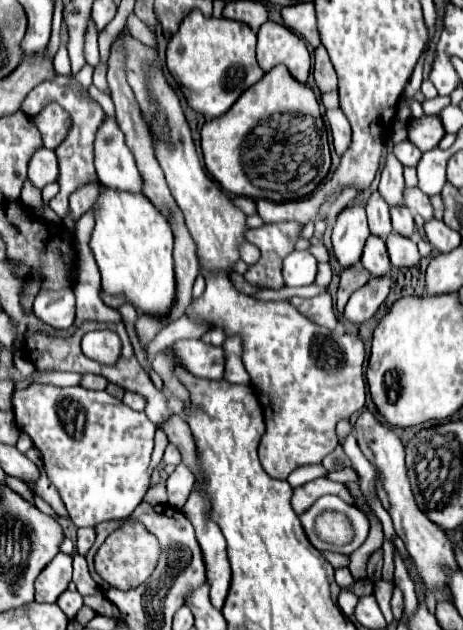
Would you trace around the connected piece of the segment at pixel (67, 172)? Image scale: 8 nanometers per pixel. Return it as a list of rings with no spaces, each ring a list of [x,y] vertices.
[[[43,82],[43,84],[39,84],[39,86],[35,86],[33,90],[31,90],[31,94],[27,94],[27,98],[23,100],[23,104],[21,104],[21,112],[25,112],[27,116],[35,116],[35,114],[39,114],[47,104],[51,104],[51,102],[57,102],[57,104],[61,104],[69,114],[71,114],[71,122],[73,122],[73,126],[71,126],[71,132],[67,134],[67,138],[63,140],[63,144],[55,150],[55,154],[57,154],[57,158],[59,158],[59,170],[61,170],[61,174],[59,174],[59,186],[61,186],[61,190],[59,190],[59,194],[49,202],[49,208],[59,216],[59,218],[65,218],[67,216],[67,200],[69,200],[69,196],[75,192],[75,190],[79,190],[79,188],[83,188],[83,186],[87,186],[87,184],[91,184],[91,182],[95,182],[97,180],[97,174],[95,174],[95,152],[93,152],[93,142],[95,142],[95,134],[97,134],[97,130],[101,128],[101,124],[103,124],[103,120],[105,120],[105,112],[103,112],[103,108],[95,102],[95,100],[91,100],[91,98],[85,98],[83,94],[81,94],[81,90],[73,90],[71,86],[59,86],[59,84],[55,84],[55,82]]]

